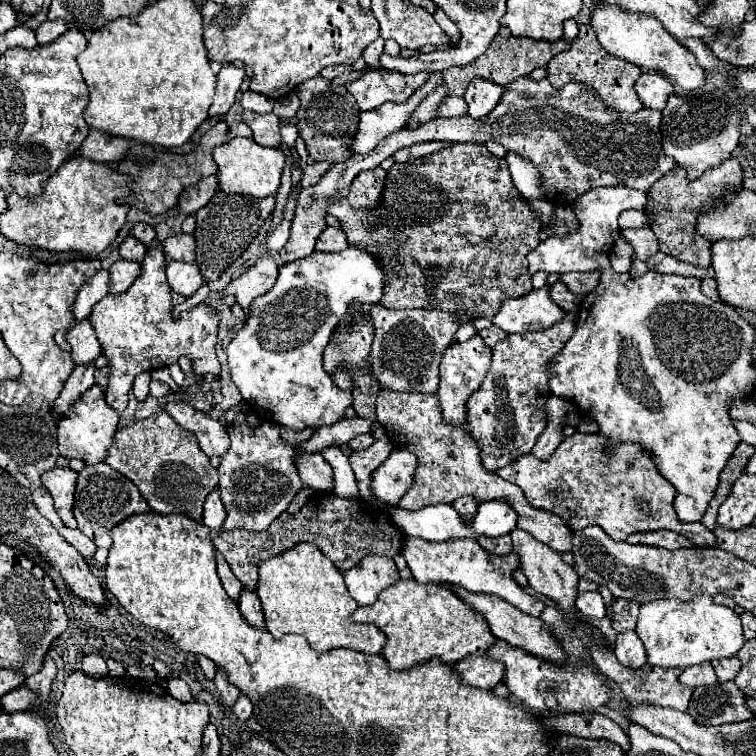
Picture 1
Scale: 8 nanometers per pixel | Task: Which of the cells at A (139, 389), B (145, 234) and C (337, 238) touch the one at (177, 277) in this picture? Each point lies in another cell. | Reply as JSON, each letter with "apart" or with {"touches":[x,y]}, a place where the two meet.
{"A":"apart","B":"apart","C":"apart"}

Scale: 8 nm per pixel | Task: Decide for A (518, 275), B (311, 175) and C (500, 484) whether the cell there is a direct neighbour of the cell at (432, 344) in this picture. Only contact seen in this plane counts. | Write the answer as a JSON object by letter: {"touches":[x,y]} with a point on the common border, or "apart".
{"A":{"touches":[421,309]},"B":"apart","C":{"touches":[409,390]}}

